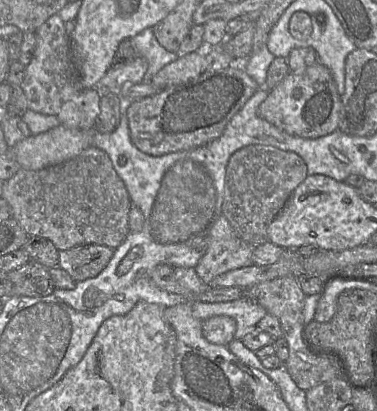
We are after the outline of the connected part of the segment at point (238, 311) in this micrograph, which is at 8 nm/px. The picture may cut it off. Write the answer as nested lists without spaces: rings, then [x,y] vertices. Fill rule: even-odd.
[[[241,297],[230,302],[189,301],[195,318],[204,321],[213,316],[225,315],[236,321],[235,340],[241,340],[267,314],[264,307],[251,299]]]

